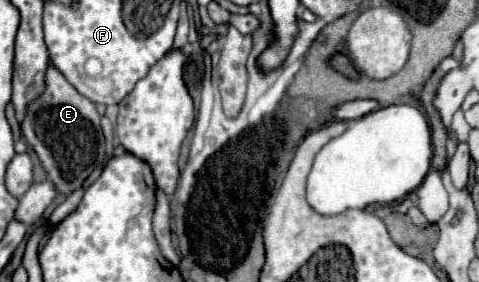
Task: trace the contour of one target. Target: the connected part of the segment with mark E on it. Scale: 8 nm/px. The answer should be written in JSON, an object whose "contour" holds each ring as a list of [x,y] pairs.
{"contour":[[[49,62],[45,74],[45,90],[39,98],[27,104],[25,120],[21,122],[21,130],[29,146],[35,150],[47,178],[53,182],[57,194],[69,196],[71,192],[83,186],[83,180],[103,162],[105,140],[99,126],[99,114],[95,104],[81,96],[65,76]]]}

